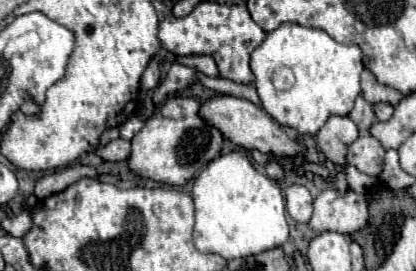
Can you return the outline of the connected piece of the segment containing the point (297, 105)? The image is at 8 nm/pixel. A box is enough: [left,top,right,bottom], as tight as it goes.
[251,23,363,135]

